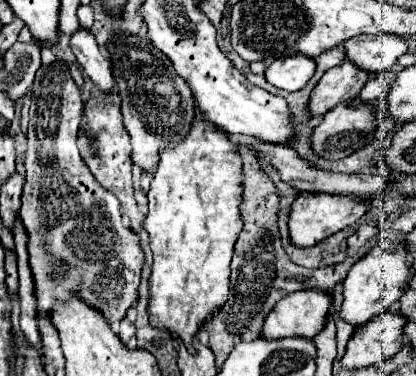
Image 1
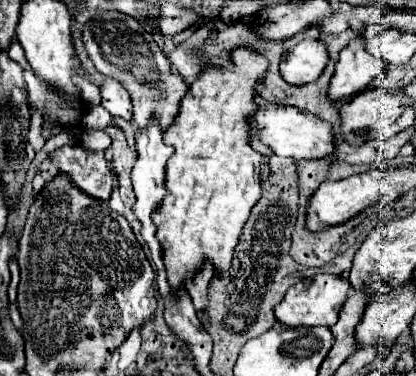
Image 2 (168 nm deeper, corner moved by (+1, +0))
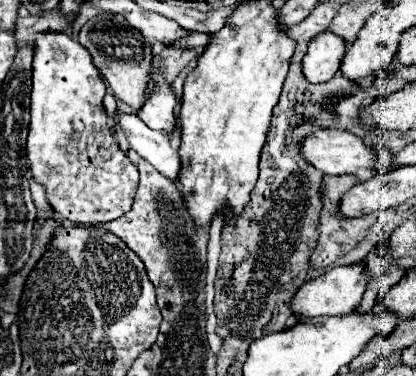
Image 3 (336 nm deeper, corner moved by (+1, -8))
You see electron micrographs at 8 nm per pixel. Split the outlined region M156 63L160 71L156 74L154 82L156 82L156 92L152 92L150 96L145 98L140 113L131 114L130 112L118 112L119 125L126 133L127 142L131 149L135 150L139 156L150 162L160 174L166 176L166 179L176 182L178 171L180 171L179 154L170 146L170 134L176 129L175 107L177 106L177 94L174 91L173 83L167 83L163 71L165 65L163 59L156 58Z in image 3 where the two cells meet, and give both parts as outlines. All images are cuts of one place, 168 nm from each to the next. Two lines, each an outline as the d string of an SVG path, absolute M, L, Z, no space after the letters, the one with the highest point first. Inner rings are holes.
M156 58L160 71L156 74L156 92L145 98L142 110L137 113L138 117L146 126L155 132L160 132L170 137L176 129L175 107L177 106L177 94L174 91L173 83L167 83L163 71L165 65L163 59Z
M117 111L116 118L126 133L131 149L175 183L180 171L179 154L170 146L169 137L150 129L137 114Z

